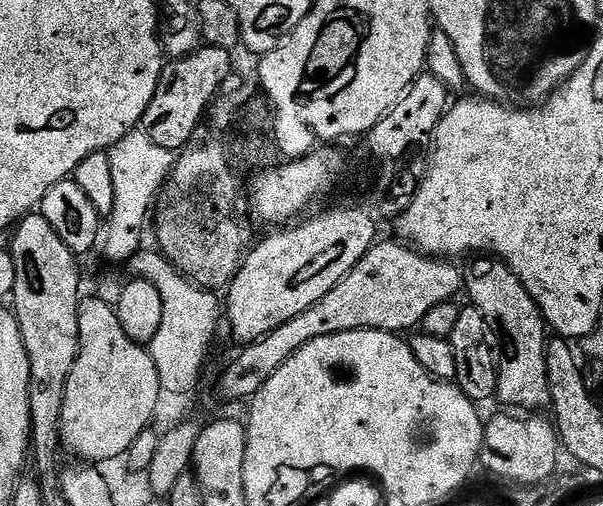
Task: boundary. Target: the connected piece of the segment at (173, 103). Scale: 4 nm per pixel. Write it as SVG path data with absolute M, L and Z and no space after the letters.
M202 46L189 56L169 60L161 71L159 86L151 106L143 114L140 127L163 150L180 153L198 135L201 119L206 119L211 105L218 99L221 83L234 71L230 49Z

